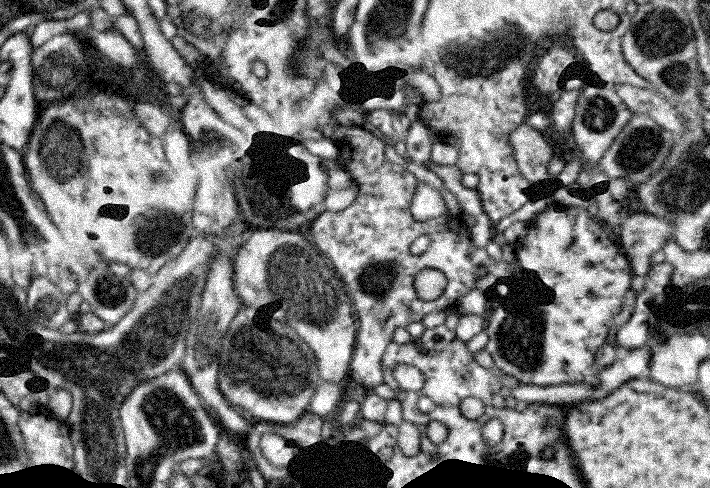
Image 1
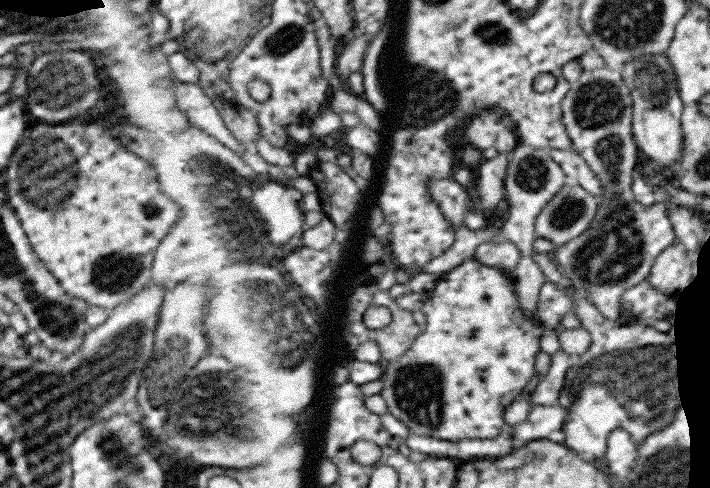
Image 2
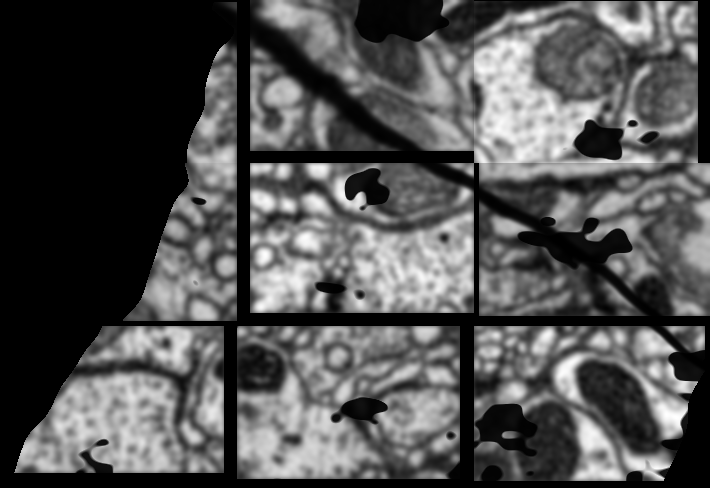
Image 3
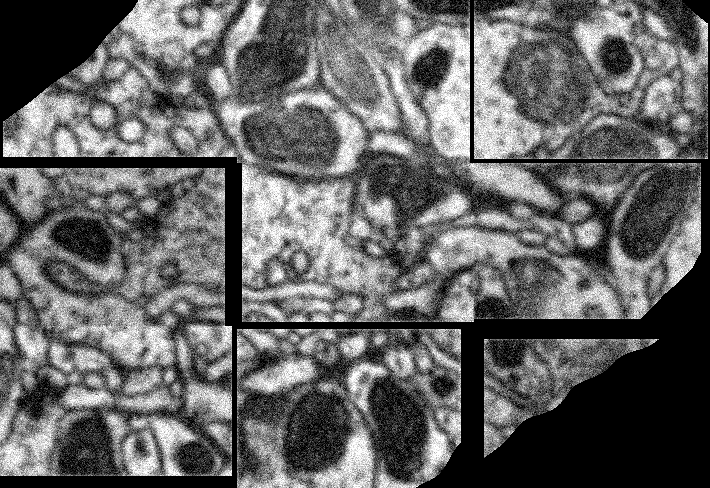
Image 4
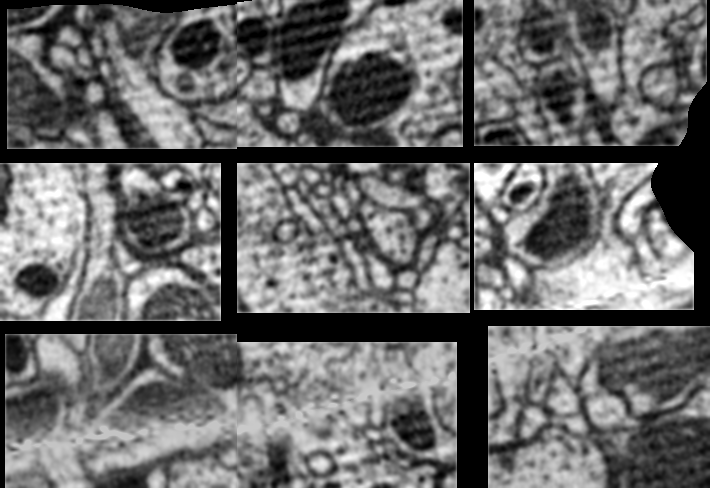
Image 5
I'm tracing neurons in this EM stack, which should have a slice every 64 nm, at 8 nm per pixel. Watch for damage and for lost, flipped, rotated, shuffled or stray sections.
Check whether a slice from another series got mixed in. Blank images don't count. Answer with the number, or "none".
none

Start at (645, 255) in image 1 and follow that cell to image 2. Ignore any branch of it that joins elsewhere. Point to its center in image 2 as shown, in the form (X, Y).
(554, 302)

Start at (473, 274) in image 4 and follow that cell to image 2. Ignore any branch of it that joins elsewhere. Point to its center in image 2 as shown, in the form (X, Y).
(284, 54)

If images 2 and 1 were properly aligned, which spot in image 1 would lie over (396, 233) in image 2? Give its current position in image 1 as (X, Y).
(479, 187)

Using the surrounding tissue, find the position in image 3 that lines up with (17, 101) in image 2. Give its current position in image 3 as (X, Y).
(659, 50)

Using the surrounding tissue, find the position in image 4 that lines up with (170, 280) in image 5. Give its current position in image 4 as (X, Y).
(336, 162)

